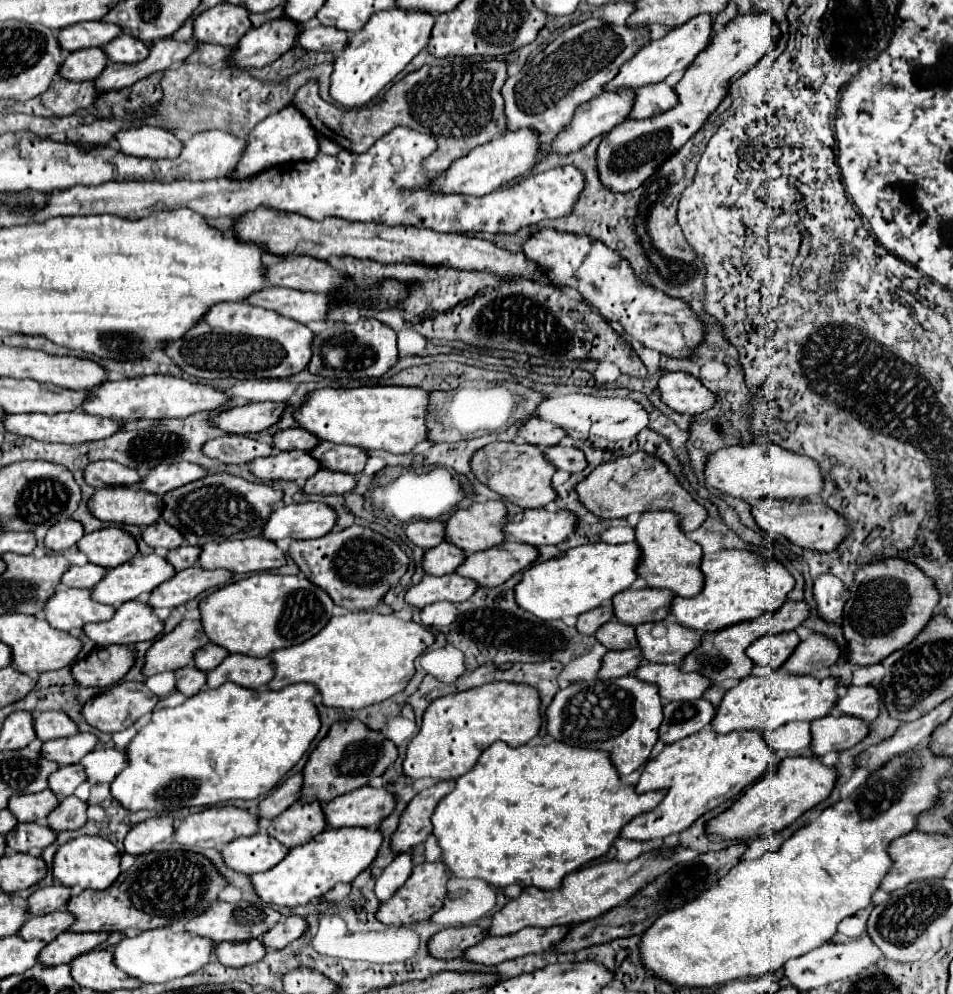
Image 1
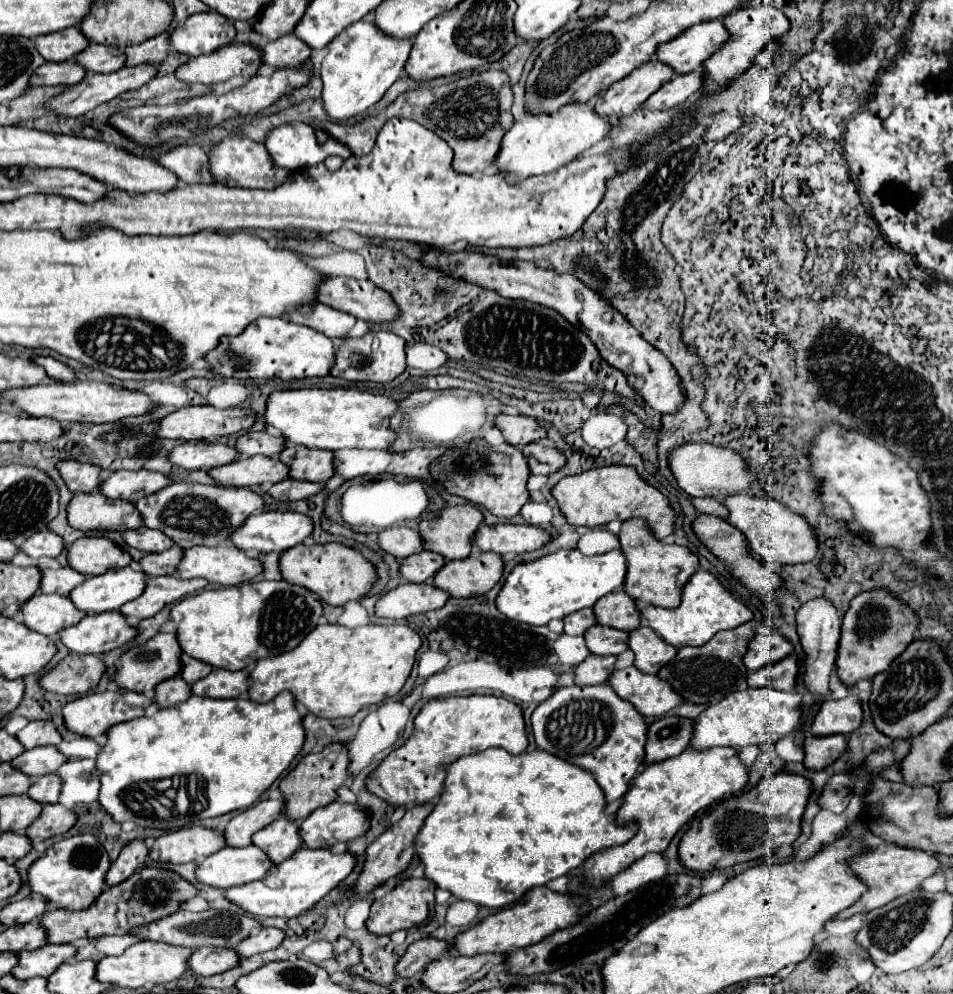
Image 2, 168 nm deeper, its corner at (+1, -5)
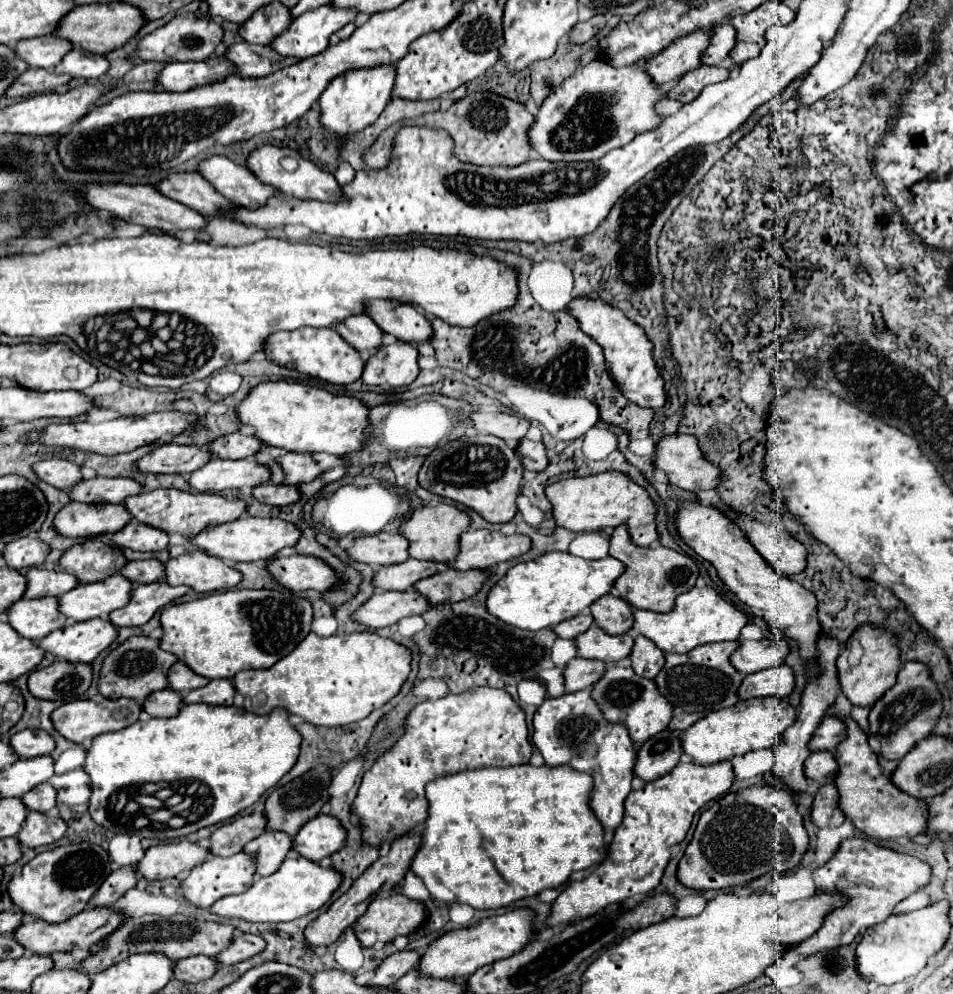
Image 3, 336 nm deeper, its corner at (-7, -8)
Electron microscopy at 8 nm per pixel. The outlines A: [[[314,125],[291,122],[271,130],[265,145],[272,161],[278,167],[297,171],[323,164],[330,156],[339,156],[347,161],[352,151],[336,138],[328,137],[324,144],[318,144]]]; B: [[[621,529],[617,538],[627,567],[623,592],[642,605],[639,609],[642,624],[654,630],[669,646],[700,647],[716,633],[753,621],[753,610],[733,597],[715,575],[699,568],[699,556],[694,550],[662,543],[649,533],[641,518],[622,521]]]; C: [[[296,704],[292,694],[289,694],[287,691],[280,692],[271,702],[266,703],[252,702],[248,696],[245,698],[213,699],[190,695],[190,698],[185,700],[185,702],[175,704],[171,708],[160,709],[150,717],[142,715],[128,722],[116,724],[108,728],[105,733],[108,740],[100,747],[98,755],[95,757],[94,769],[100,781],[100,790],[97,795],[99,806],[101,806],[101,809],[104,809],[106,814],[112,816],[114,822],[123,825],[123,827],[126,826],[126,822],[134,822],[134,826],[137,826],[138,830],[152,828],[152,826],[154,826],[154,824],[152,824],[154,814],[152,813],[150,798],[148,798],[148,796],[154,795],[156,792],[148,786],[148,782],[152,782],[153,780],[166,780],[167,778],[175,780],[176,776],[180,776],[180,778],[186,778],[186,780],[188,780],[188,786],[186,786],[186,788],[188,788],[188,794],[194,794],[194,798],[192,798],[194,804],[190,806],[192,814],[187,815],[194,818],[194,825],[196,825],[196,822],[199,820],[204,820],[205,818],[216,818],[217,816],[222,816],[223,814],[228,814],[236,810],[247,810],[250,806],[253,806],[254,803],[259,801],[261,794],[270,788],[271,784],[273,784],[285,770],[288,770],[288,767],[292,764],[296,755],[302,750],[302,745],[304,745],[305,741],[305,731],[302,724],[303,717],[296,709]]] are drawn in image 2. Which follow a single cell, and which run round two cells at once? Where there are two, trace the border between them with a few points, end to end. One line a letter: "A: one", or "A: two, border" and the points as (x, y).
A: one
B: two, border (699, 568), (682, 588), (680, 603), (676, 607), (669, 608), (651, 604), (642, 606)
C: one

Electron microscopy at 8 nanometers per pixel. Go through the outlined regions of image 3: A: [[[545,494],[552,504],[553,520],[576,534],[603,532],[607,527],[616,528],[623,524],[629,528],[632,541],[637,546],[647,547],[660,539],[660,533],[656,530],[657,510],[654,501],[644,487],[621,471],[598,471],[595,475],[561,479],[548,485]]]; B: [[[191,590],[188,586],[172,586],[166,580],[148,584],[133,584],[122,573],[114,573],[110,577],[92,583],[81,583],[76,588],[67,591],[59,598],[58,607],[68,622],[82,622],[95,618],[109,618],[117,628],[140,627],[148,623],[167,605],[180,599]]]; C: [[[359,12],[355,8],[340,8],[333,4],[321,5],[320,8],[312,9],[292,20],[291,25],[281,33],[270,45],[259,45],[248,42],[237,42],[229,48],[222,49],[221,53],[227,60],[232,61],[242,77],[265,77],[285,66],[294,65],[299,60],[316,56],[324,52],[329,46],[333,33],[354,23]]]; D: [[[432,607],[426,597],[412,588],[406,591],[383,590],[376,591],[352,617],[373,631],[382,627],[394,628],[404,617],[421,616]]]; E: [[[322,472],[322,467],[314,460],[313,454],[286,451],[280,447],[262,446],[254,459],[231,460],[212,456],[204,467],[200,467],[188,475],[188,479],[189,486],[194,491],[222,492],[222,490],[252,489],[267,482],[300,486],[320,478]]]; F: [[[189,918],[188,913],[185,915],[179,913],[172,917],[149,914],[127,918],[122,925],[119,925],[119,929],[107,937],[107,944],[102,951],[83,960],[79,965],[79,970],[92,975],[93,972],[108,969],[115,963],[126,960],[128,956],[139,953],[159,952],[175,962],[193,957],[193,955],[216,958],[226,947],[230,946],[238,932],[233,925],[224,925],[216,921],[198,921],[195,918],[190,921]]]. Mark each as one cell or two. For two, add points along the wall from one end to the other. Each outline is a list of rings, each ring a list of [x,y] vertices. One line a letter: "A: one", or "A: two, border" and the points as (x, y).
A: one
B: two, border (135, 584), (127, 603), (113, 610), (108, 615), (109, 617)
C: two, border (269, 46), (279, 55), (291, 55), (297, 60)
D: one
E: two, border (254, 458), (258, 463), (270, 468), (271, 481)
F: one

